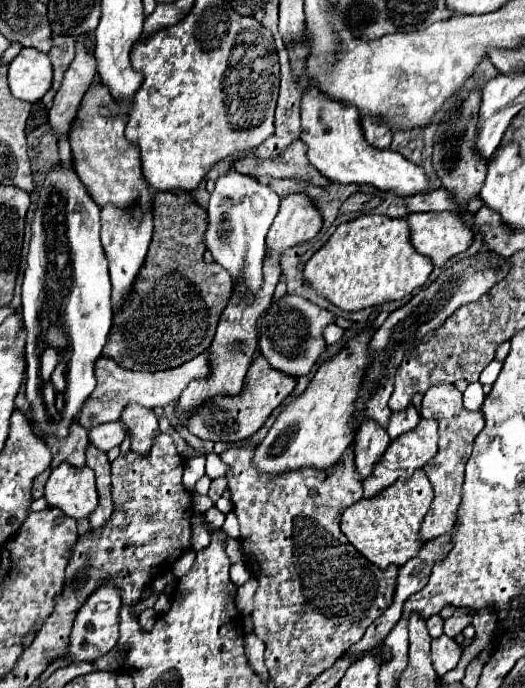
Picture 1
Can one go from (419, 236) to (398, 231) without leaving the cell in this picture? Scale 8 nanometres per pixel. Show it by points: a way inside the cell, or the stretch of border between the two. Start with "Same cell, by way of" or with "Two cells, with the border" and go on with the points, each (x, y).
Two cells, with the border (405, 219), (409, 227), (409, 240), (412, 247), (424, 255), (424, 257), (428, 257), (435, 268)

